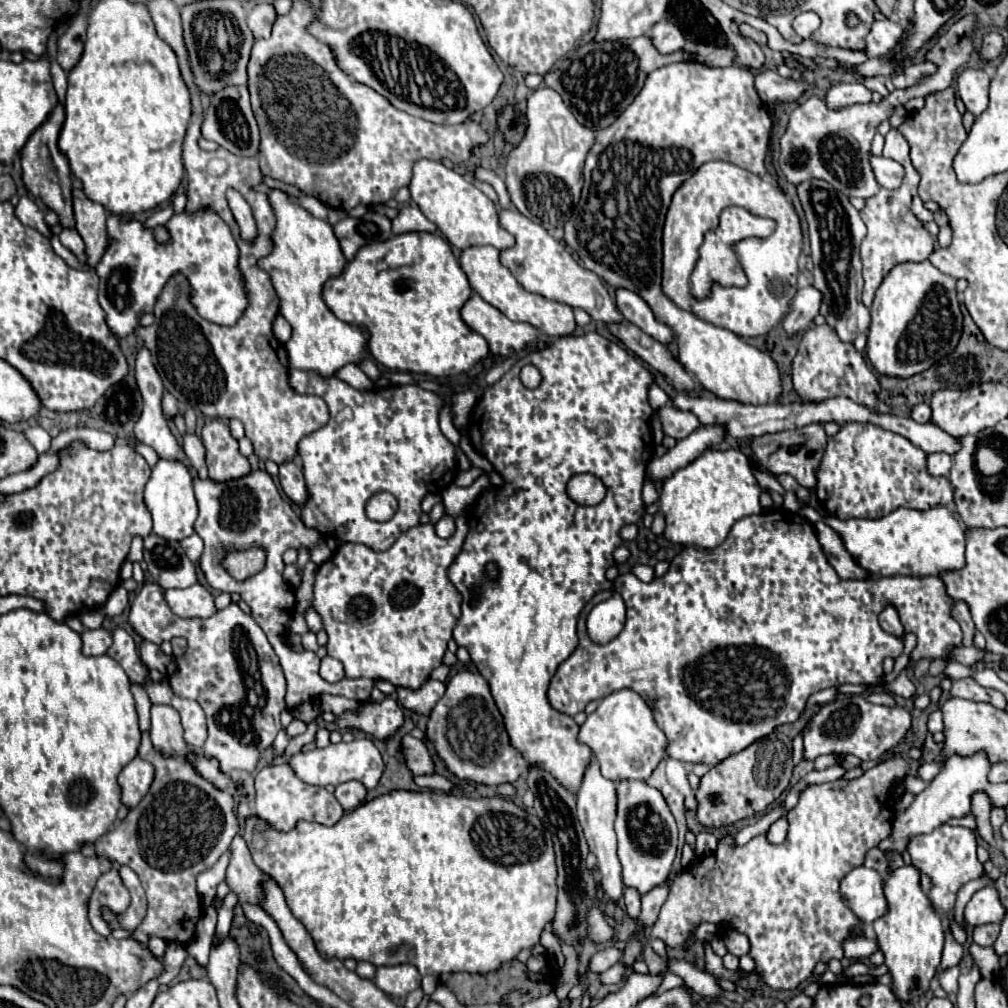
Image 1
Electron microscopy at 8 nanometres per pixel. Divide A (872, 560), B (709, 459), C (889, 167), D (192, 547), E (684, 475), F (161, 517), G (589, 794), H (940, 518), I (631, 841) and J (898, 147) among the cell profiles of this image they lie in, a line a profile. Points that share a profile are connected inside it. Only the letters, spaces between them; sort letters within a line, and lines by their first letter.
A H
B E
C
D
F
G
I
J

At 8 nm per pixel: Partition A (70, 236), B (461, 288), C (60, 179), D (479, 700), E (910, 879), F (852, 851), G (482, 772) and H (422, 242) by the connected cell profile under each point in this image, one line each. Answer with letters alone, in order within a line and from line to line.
A
B H
C
D G
E
F

